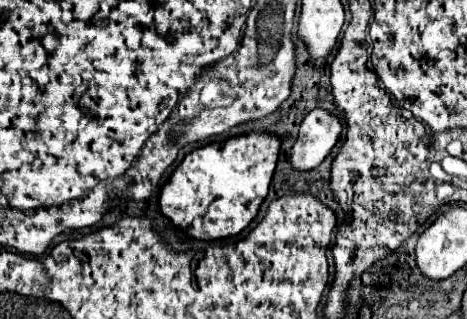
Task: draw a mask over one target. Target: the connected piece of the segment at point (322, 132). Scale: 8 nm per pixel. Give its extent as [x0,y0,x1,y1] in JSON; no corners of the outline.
[291,110,341,170]

